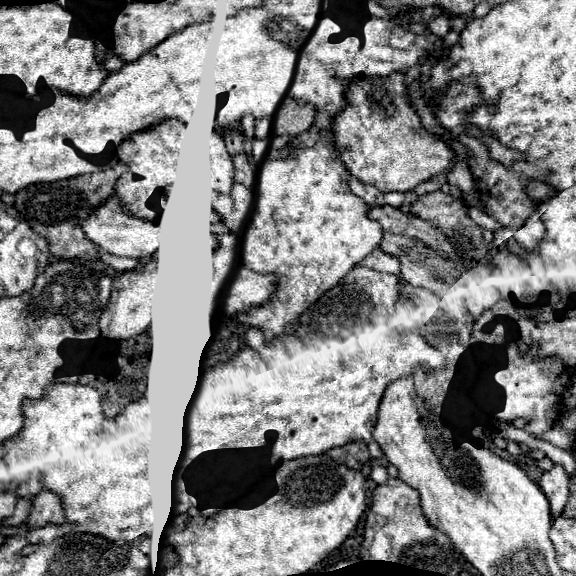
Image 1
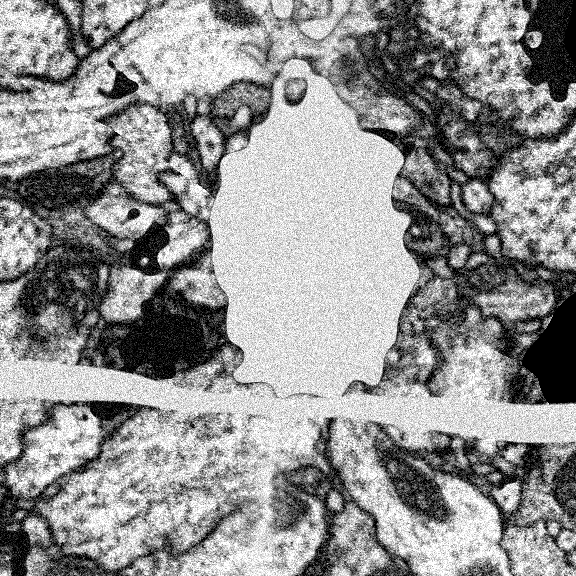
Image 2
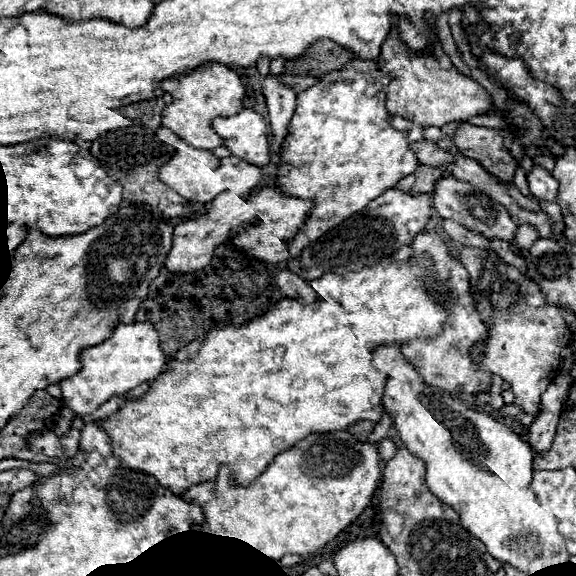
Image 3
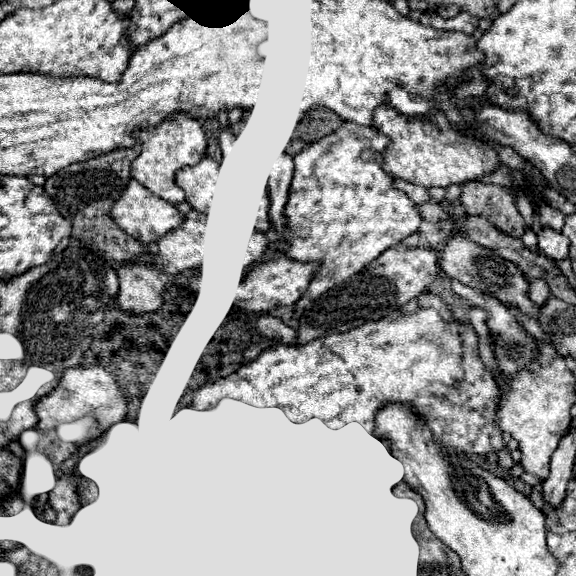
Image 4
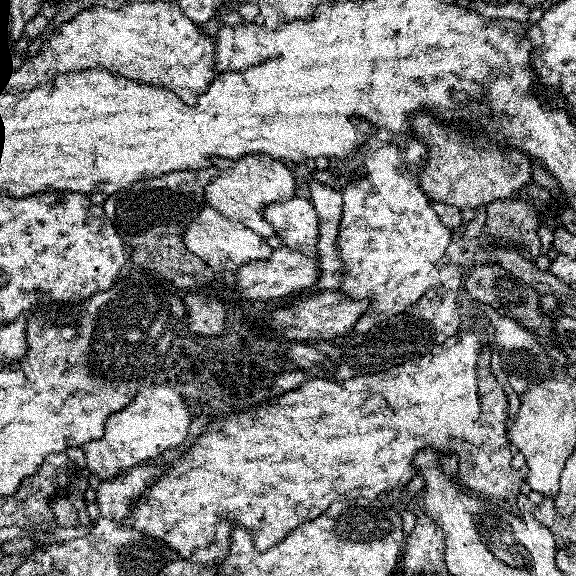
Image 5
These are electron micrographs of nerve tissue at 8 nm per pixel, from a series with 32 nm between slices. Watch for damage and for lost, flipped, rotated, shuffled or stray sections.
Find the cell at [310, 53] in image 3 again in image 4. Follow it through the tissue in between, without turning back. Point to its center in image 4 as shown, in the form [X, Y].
[316, 126]

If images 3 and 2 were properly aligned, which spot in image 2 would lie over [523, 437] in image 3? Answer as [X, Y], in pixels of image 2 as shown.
[490, 495]

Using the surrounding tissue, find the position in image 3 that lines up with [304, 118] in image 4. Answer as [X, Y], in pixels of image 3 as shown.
[308, 54]

